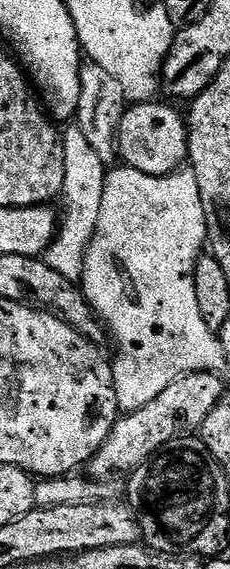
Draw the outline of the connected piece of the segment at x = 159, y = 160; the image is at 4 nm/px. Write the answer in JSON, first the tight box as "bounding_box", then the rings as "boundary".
{"bounding_box":[117,103,188,175],"boundary":[[[133,103],[124,111],[119,122],[117,155],[133,171],[150,175],[172,175],[188,162],[187,120],[184,112],[167,103]]]}

